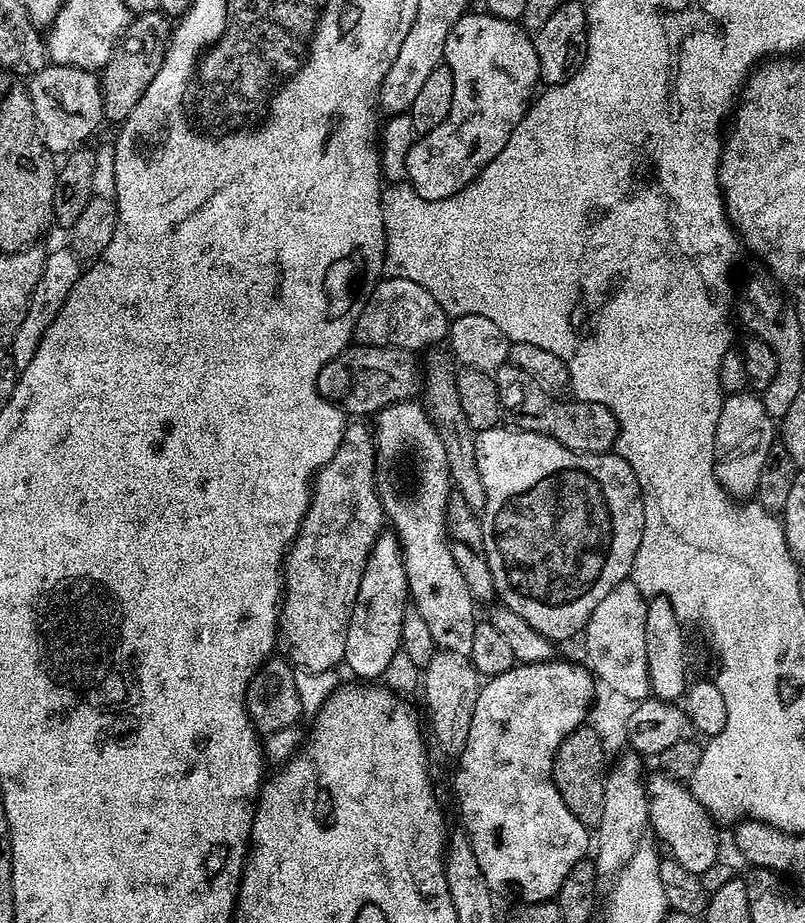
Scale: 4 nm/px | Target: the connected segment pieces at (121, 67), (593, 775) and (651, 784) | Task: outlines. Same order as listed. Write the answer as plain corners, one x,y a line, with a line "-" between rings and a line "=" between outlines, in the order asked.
159,13
137,15
125,28
123,36
117,41
115,50
112,56
108,59
107,63
101,69
99,82
100,94
103,100
105,109
105,117
110,121
122,122
129,116
131,110
138,104
142,98
142,94
150,86
150,82
154,80
158,70
161,69
162,62
164,61
164,50
166,47
165,37
161,37
159,32
166,22
165,17
=
581,726
560,743
554,761
554,783
556,789
560,791
560,797
566,802
570,814
574,814
574,818
578,818
578,822
589,830
595,829
604,819
606,798
604,748
606,748
605,741
592,726
=
664,774
664,776
652,776
647,777
646,784
648,788
653,788
654,790
654,798
648,798
648,811
646,813
647,823
650,825
652,823
652,828
657,832
660,836
685,836
685,840
681,842
680,845
677,846
676,849
673,850
671,859
675,861
675,863
682,866
685,873
695,873
697,869
704,868
708,863
711,862
712,859
716,856
716,840
712,836
708,836
712,832
712,826
714,826
713,821
710,819
708,813
704,810
703,806
696,803
695,798
692,796
692,793
689,792
689,785
687,783
681,782
675,776
671,774

